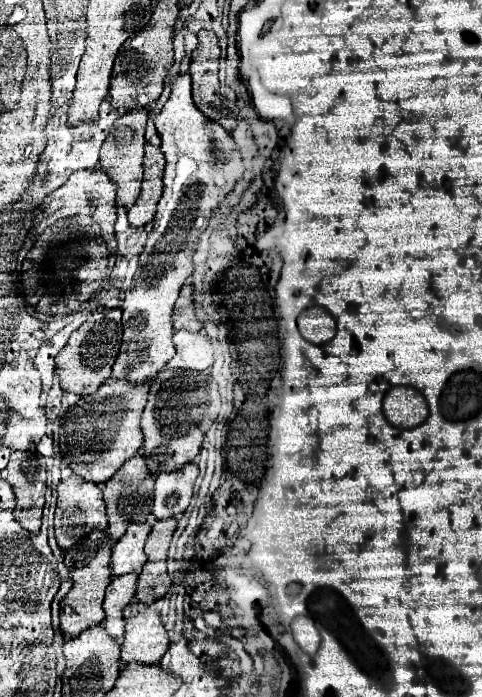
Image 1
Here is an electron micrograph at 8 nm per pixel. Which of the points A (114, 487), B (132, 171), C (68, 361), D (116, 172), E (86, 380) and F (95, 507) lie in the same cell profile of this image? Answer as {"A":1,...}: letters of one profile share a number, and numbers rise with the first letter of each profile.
{"A":1,"B":2,"C":3,"D":2,"E":3,"F":4}

